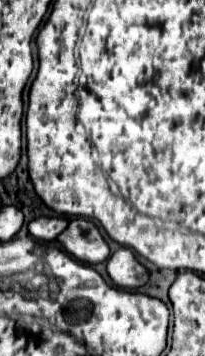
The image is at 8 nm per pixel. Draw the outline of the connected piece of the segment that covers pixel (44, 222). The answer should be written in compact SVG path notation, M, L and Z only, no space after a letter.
M37 217L29 223L29 233L39 241L53 241L67 227L65 217Z

